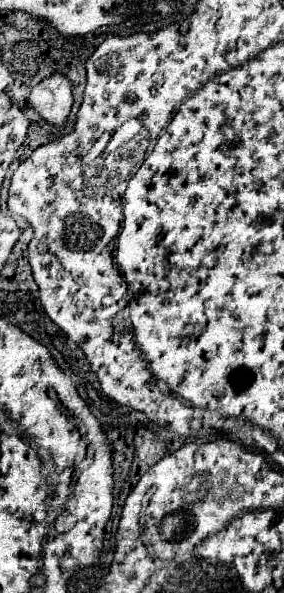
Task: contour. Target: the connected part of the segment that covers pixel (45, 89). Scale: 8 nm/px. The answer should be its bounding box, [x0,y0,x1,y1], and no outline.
[30,73,72,125]

